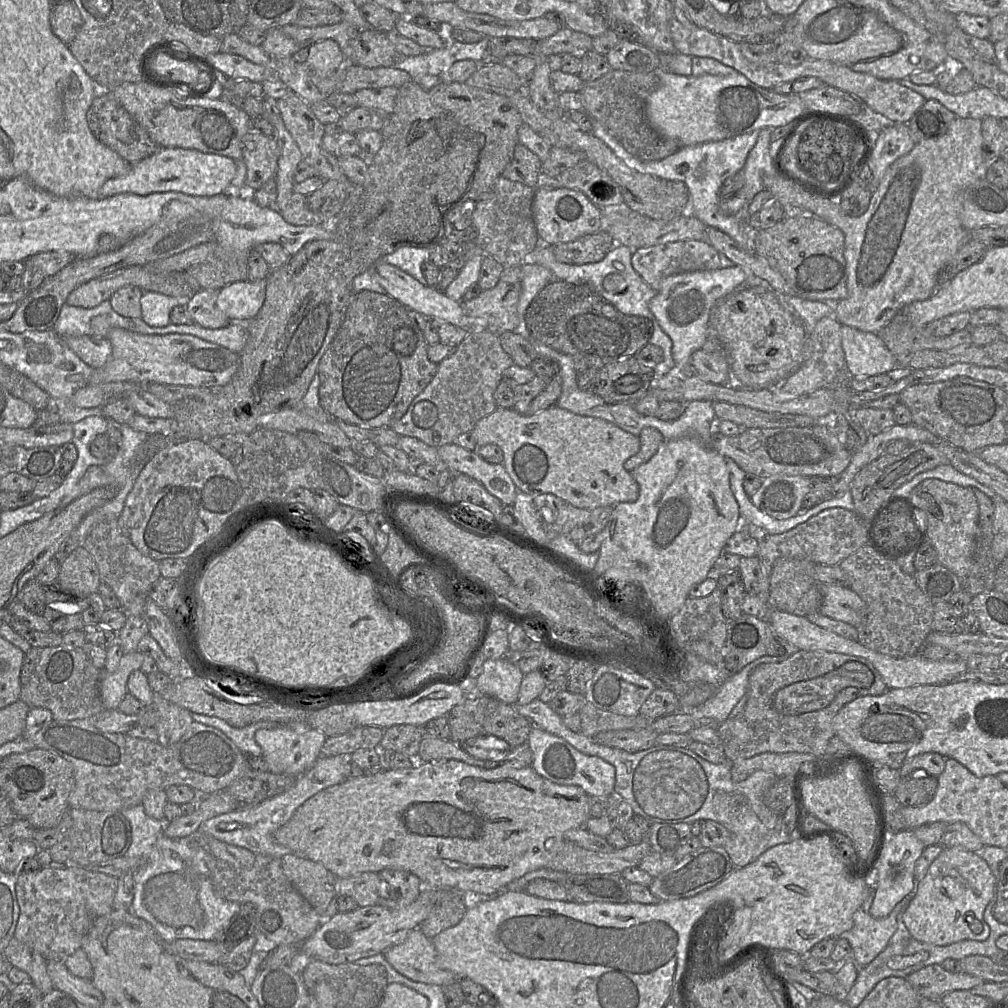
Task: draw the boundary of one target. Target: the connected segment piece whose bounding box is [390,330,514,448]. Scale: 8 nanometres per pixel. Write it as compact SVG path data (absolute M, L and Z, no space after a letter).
M488 330L469 331L463 341L455 347L454 353L437 364L433 379L414 398L403 417L390 428L399 436L414 437L431 447L453 444L460 434L471 432L480 419L497 409L494 392L502 380L503 372L513 364L511 357L502 348L499 336Z

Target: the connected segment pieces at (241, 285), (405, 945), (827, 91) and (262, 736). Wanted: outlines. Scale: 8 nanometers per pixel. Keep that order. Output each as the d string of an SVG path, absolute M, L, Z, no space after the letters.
M266 280L235 281L219 290L218 308L231 322L247 323L261 309L266 295Z
M418 928L412 930L403 943L383 954L397 972L415 982L443 987L459 979L451 971L437 966L433 941Z
M826 84L798 95L806 108L803 111L805 113L829 115L840 120L846 120L846 115L850 115L868 132L877 134L892 124L885 116L870 109L856 96Z
M273 728L260 729L255 733L268 772L295 777L313 767L321 756L326 738L315 729L298 733L290 728Z

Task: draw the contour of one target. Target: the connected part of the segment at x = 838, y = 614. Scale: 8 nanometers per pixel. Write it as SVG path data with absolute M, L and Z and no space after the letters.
M819 583L822 604L819 613L857 627L865 616L865 602L850 588Z

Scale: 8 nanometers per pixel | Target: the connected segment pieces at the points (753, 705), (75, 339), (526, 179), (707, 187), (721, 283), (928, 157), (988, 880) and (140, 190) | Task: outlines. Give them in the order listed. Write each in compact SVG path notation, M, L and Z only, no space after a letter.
M798 650L791 654L787 659L782 662L761 664L753 670L749 676L748 685L748 700L744 711L736 717L728 717L724 722L718 725L717 732L721 739L722 751L724 752L728 762L734 762L745 758L750 758L758 754L765 752L772 753L785 753L785 752L798 752L798 753L809 753L815 756L821 756L826 754L829 740L834 736L835 732L833 729L833 719L840 711L840 709L847 703L854 699L866 696L866 695L882 695L888 690L884 683L880 673L873 666L873 664L862 657L828 652L824 650L805 651Z
M70 336L62 339L80 359L94 369L103 367L112 355L112 344L107 338Z
M518 143L515 146L513 157L502 172L501 177L536 188L541 166L542 162L539 157Z
M596 120L593 124L592 134L602 140L629 168L637 172L650 174L666 180L683 182L689 192L689 209L692 214L707 227L716 228L738 242L742 247L751 247L751 231L748 223L740 221L721 211L719 207L719 189L723 182L743 169L747 156L755 146L760 131L738 135L732 138L705 142L692 146L681 146L670 156L653 162L641 162L626 152Z
M736 264L716 270L671 275L663 280L649 308L672 340L671 365L680 374L688 374L692 354L699 350L711 333L710 315L714 305L739 287L750 282L749 273Z
M956 117L951 122L951 124L949 125L949 127L948 127L947 131L945 132L945 134L942 135L941 137L939 137L938 139L936 139L936 140L926 140L926 141L922 141L922 142L920 142L918 144L915 144L913 149L908 154L898 158L894 163L892 163L889 166L889 168L887 169L885 175L883 176L878 188L872 194L868 209L866 210L865 213L863 213L862 215L857 216L857 217L851 217L851 216L845 214L842 211L842 209L841 209L841 207L839 205L839 202L837 200L835 200L835 199L824 198L824 197L820 197L820 196L811 194L811 193L807 192L806 190L804 190L803 188L801 188L800 186L798 186L797 184L795 184L795 183L791 182L791 181L785 180L782 177L776 175L775 173L774 173L773 176L764 176L764 187L765 187L765 189L770 191L772 193L772 195L775 197L776 201L780 202L783 205L783 207L785 208L785 216L786 216L786 209L799 210L799 211L805 212L807 214L815 215L816 217L820 218L824 222L839 228L844 233L844 236L845 236L844 258L845 258L845 261L846 261L846 269L847 269L847 296L843 300L840 300L840 301L838 301L838 302L836 302L834 304L834 317L837 319L837 321L841 325L846 325L846 326L850 326L850 327L856 328L856 329L864 331L864 332L872 332L872 333L877 334L880 330L882 330L884 327L886 327L894 319L894 317L898 313L901 312L901 310L905 306L907 306L908 304L913 303L915 301L926 300L931 295L933 295L934 287L936 287L936 278L937 278L937 275L938 275L939 271L943 268L943 266L945 264L947 264L955 256L955 254L958 252L958 250L963 245L963 243L966 242L967 240L970 240L970 238L969 238L969 232L970 231L965 230L964 227L961 224L961 221L960 221L960 209L961 209L961 205L962 205L962 193L964 192L964 190L968 186L970 186L970 185L972 185L972 184L974 184L974 183L976 183L978 181L985 180L985 175L986 175L986 172L987 172L987 169L988 169L987 162L985 160L984 150L983 150L983 137L982 137L982 133L981 133L981 126L982 126L982 120Z
M944 848L920 881L916 896L904 911L903 922L914 939L937 946L963 940L983 941L990 934L984 911L994 896L996 878L980 853Z
M160 147L157 152L131 164L128 174L108 179L99 191L100 197L131 193L149 195L158 192L181 192L191 196L214 196L228 193L236 175L237 166L233 159L195 149Z

